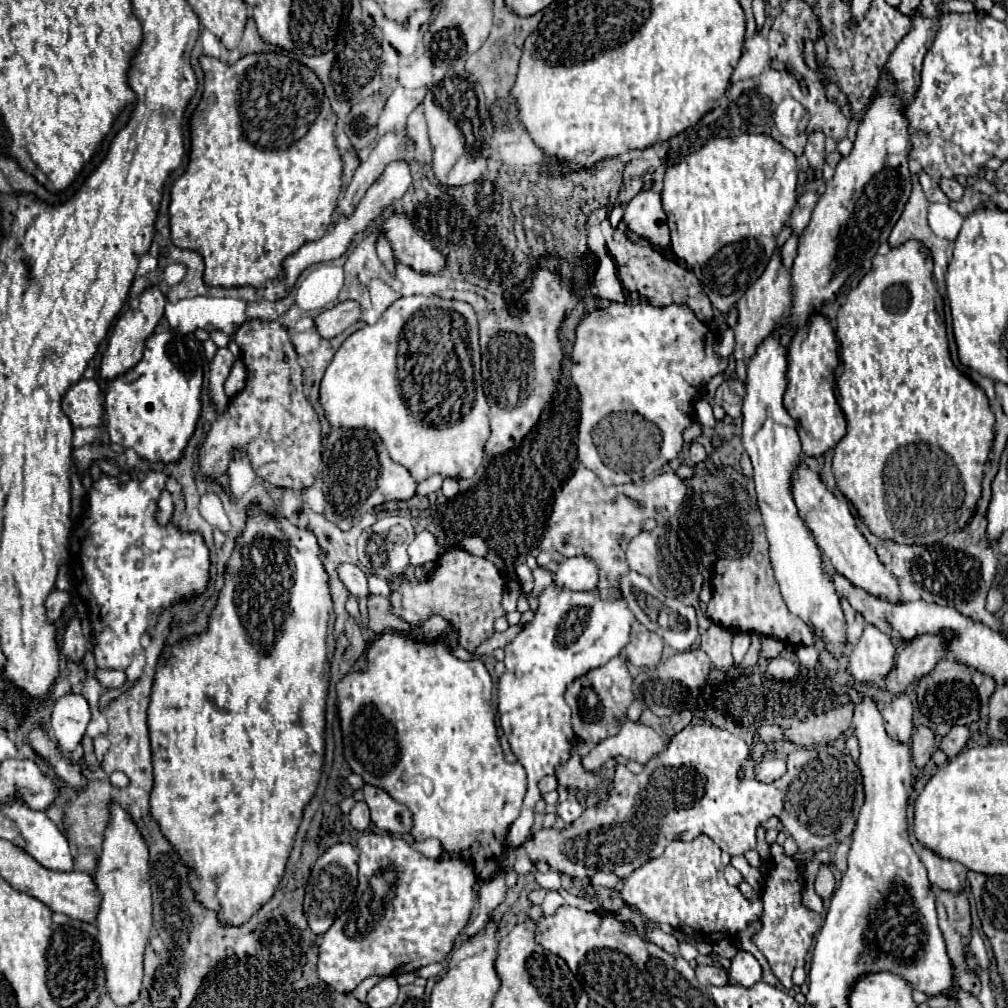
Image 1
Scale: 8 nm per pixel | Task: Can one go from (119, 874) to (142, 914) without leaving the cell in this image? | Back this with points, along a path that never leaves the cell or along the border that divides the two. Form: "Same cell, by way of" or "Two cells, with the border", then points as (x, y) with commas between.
Same cell, by way of (129, 894)

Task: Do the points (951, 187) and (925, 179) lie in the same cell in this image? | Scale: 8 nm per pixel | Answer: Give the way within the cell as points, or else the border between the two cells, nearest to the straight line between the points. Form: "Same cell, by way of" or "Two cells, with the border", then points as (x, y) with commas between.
Two cells, with the border (938, 178), (940, 189), (942, 189), (942, 191), (951, 199), (951, 202)

